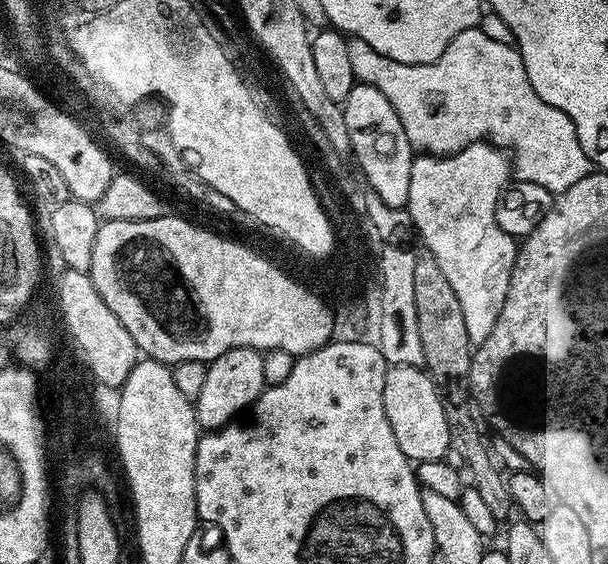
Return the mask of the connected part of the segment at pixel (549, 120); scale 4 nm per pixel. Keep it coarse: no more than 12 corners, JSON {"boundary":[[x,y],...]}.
{"boundary":[[481,27],[427,64],[348,39],[355,81],[419,153],[489,142],[555,194],[592,171],[576,126]]}

